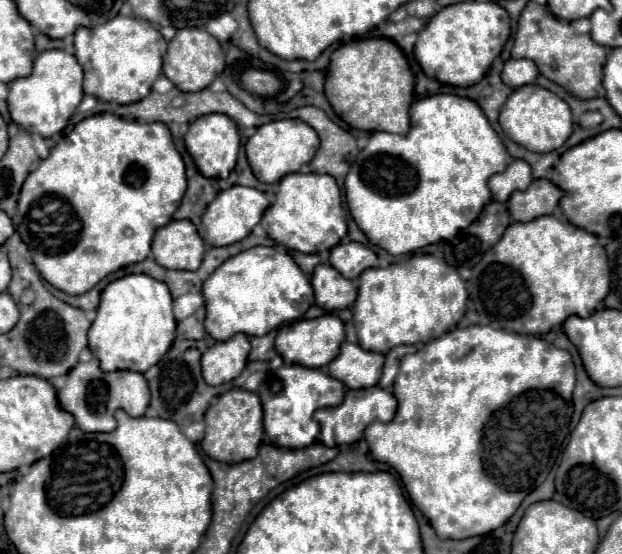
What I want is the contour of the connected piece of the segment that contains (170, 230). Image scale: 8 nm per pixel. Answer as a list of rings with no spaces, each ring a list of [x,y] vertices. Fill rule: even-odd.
[[[172,221],[156,231],[152,253],[162,267],[196,271],[204,259],[204,241],[192,221]]]

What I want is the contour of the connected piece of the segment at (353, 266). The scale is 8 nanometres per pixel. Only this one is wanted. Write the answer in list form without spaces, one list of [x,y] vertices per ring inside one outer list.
[[[348,241],[348,243],[340,243],[332,249],[330,265],[336,267],[336,271],[340,271],[346,279],[354,281],[364,269],[376,267],[378,257],[370,247],[366,247],[362,243]]]

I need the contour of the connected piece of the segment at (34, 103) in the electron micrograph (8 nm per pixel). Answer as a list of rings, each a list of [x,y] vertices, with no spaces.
[[[50,49],[36,57],[34,69],[26,79],[16,79],[10,85],[8,109],[14,123],[18,123],[28,133],[38,133],[42,137],[52,137],[60,133],[66,125],[78,103],[82,101],[82,67],[74,55]]]

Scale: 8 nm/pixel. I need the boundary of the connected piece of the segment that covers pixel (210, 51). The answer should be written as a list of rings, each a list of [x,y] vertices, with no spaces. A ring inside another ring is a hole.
[[[186,27],[180,29],[168,43],[168,53],[164,57],[164,75],[186,93],[196,93],[206,89],[224,71],[224,51],[220,43],[204,29]]]

